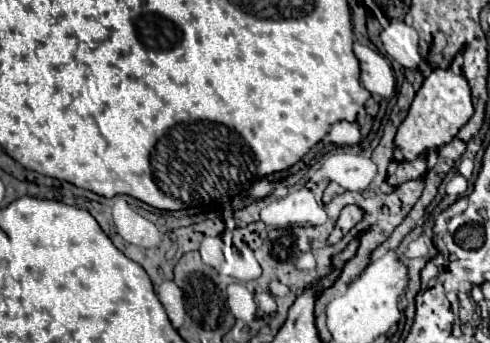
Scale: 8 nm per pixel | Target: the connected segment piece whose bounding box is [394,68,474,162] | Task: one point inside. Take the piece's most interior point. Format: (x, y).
(442, 106)

